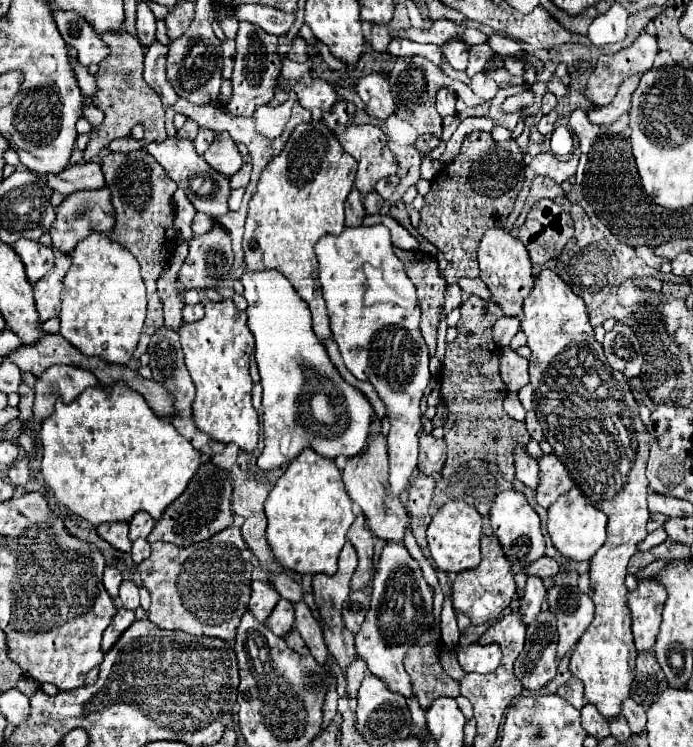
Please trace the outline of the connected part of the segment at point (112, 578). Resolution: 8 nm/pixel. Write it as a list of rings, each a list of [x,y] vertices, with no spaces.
[[[107,567],[105,569],[105,575],[103,575],[103,585],[105,589],[109,591],[109,595],[115,599],[117,597],[117,591],[119,591],[119,585],[121,585],[121,573],[115,569],[115,567]]]

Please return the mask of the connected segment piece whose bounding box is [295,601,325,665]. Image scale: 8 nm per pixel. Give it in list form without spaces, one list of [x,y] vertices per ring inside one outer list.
[[[305,601],[295,603],[295,629],[301,633],[305,639],[311,655],[323,665],[325,663],[325,643],[323,643],[323,633],[319,627],[317,617],[313,611],[305,605]]]

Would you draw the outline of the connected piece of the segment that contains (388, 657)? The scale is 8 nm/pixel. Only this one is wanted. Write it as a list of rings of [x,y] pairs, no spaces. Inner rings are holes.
[[[385,543],[383,553],[379,557],[379,565],[373,577],[371,587],[371,609],[367,613],[367,621],[363,629],[355,635],[355,649],[367,661],[367,667],[373,675],[383,679],[389,689],[401,693],[403,697],[411,697],[411,681],[403,667],[403,657],[411,645],[431,629],[433,617],[433,591],[423,577],[419,561],[415,561],[409,549],[403,543]],[[387,599],[387,607],[373,605]]]

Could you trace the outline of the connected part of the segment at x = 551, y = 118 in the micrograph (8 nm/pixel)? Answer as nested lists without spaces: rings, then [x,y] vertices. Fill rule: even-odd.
[[[551,111],[551,113],[543,115],[541,121],[537,123],[537,131],[541,135],[551,135],[555,131],[555,127],[557,127],[557,111]]]

